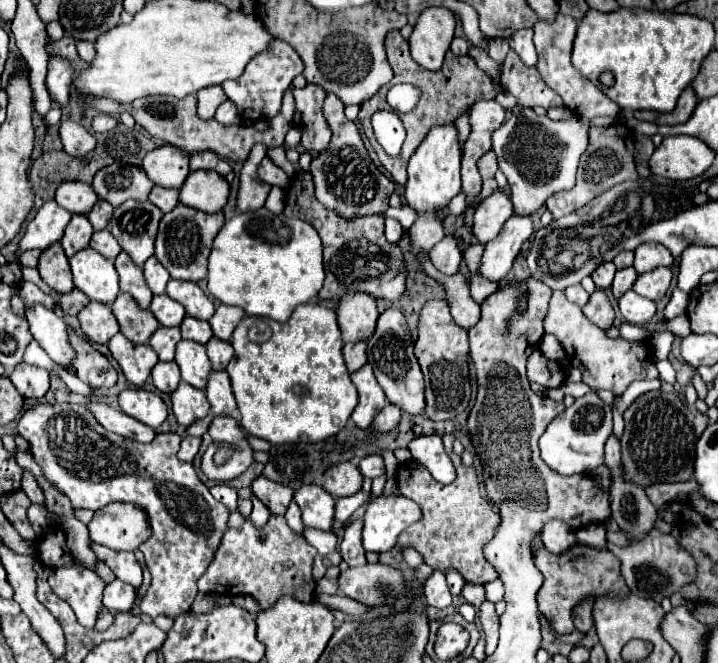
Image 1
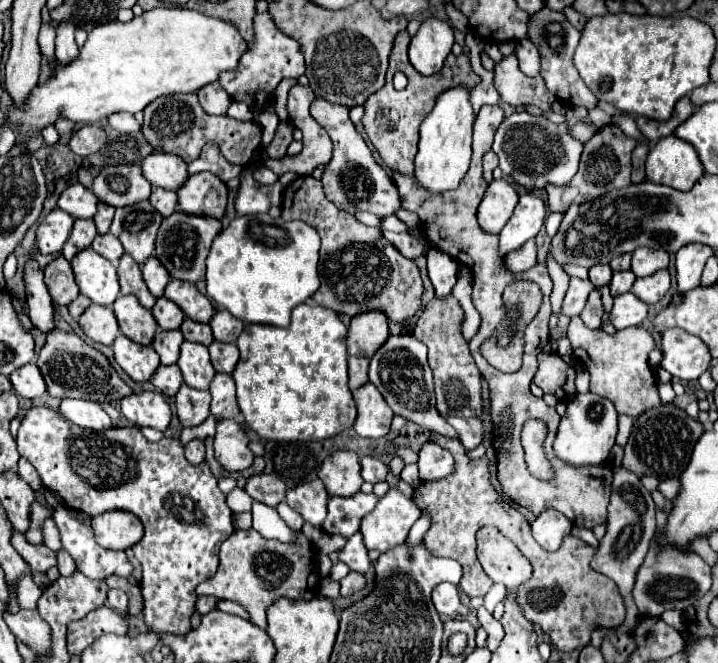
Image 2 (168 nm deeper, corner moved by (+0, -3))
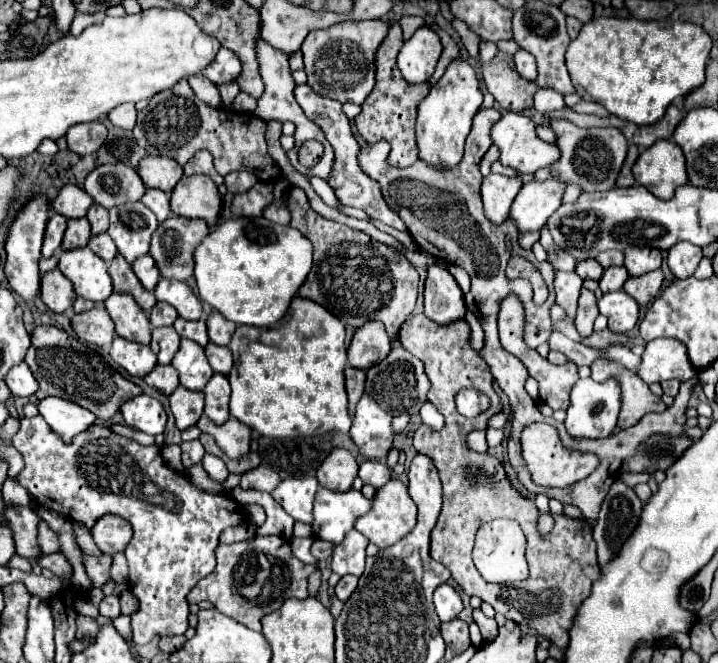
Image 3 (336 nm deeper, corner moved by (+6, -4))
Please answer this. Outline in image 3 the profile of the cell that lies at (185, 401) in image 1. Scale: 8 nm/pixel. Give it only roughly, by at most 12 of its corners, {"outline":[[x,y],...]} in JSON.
{"outline":[[179,385],[169,397],[181,431],[203,415],[203,393]]}

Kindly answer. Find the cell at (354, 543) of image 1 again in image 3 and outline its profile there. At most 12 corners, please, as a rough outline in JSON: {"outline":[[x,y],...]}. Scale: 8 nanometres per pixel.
{"outline":[[357,529],[335,545],[331,569],[361,577],[369,539]]}

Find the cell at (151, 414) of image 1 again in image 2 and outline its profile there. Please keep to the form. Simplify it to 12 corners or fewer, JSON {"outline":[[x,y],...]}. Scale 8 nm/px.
{"outline":[[159,392],[121,400],[121,414],[135,426],[165,432],[171,408]]}

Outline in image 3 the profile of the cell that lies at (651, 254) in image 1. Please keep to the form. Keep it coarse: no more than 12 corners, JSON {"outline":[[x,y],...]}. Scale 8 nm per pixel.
{"outline":[[627,247],[629,275],[645,275],[661,267],[655,247]]}

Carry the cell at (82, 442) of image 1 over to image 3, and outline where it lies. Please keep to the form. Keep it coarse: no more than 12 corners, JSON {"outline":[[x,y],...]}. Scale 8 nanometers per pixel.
{"outline":[[41,415],[17,481],[67,519],[133,525],[133,643],[183,635],[185,597],[245,521],[105,425]]}

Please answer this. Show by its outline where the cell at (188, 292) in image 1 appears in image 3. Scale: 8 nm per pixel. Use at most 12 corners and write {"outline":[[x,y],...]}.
{"outline":[[161,279],[153,293],[179,317],[197,321],[201,301],[183,281]]}

